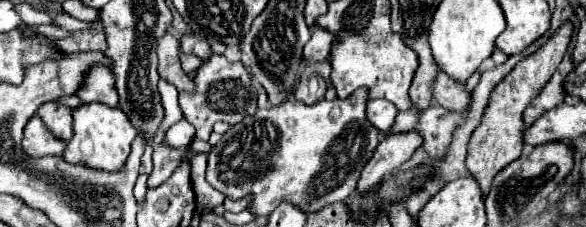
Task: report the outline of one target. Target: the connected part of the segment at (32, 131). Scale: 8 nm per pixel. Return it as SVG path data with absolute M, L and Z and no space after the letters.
M34 114L26 128L24 128L24 138L22 138L22 148L28 156L42 158L42 156L62 156L64 142L56 140L48 128L44 128L44 122L40 120L38 114Z

